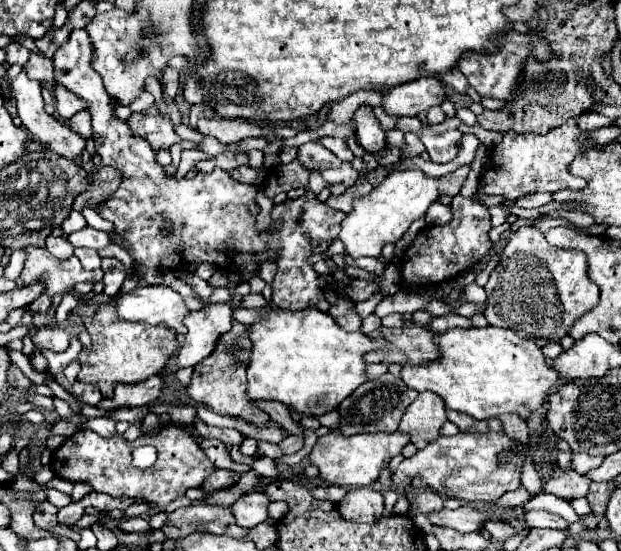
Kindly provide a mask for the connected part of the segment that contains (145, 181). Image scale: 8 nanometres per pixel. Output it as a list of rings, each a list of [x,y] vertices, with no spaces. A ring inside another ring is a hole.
[[[74,30],[70,34],[70,40],[66,44],[62,44],[54,54],[54,78],[56,78],[56,82],[68,86],[68,90],[72,90],[78,98],[82,98],[86,102],[86,110],[90,112],[90,118],[92,118],[92,138],[96,144],[96,152],[102,158],[102,164],[114,166],[122,172],[120,188],[116,190],[116,194],[112,194],[112,198],[108,202],[104,202],[98,208],[98,212],[102,218],[106,218],[114,224],[114,228],[122,240],[132,244],[134,266],[138,270],[142,270],[142,268],[174,270],[176,264],[180,264],[180,258],[184,262],[214,262],[216,264],[216,248],[224,246],[222,252],[226,252],[226,248],[228,248],[232,254],[232,262],[238,268],[246,266],[250,262],[262,264],[266,260],[274,260],[278,264],[278,272],[274,278],[274,292],[272,292],[274,306],[278,306],[282,310],[302,310],[308,306],[314,306],[322,312],[328,312],[330,304],[326,302],[324,292],[318,286],[318,274],[314,272],[312,264],[308,264],[308,256],[314,250],[312,240],[326,242],[326,240],[332,240],[338,236],[340,212],[330,206],[324,206],[324,202],[320,202],[310,190],[306,190],[304,196],[300,196],[296,200],[286,200],[286,202],[274,206],[272,220],[274,222],[284,220],[282,232],[274,232],[272,228],[266,232],[256,232],[254,222],[256,222],[259,208],[255,203],[255,196],[258,188],[251,184],[236,182],[224,170],[212,170],[210,174],[198,174],[192,180],[182,178],[180,182],[176,182],[174,176],[166,176],[166,172],[156,162],[156,154],[154,154],[152,146],[144,138],[134,138],[128,124],[114,118],[112,98],[104,90],[102,78],[90,66],[90,58],[92,58],[92,46],[90,46],[86,30]],[[304,234],[310,234],[310,240],[306,240]]]

